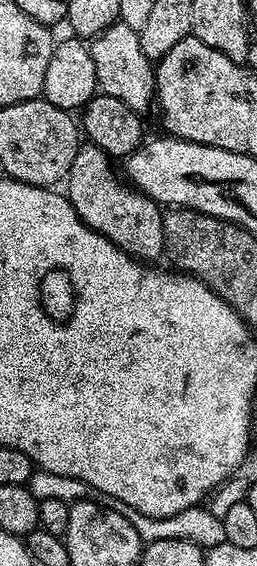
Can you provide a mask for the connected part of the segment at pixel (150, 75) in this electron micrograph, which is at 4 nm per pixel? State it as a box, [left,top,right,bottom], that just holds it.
[88,22,156,114]

